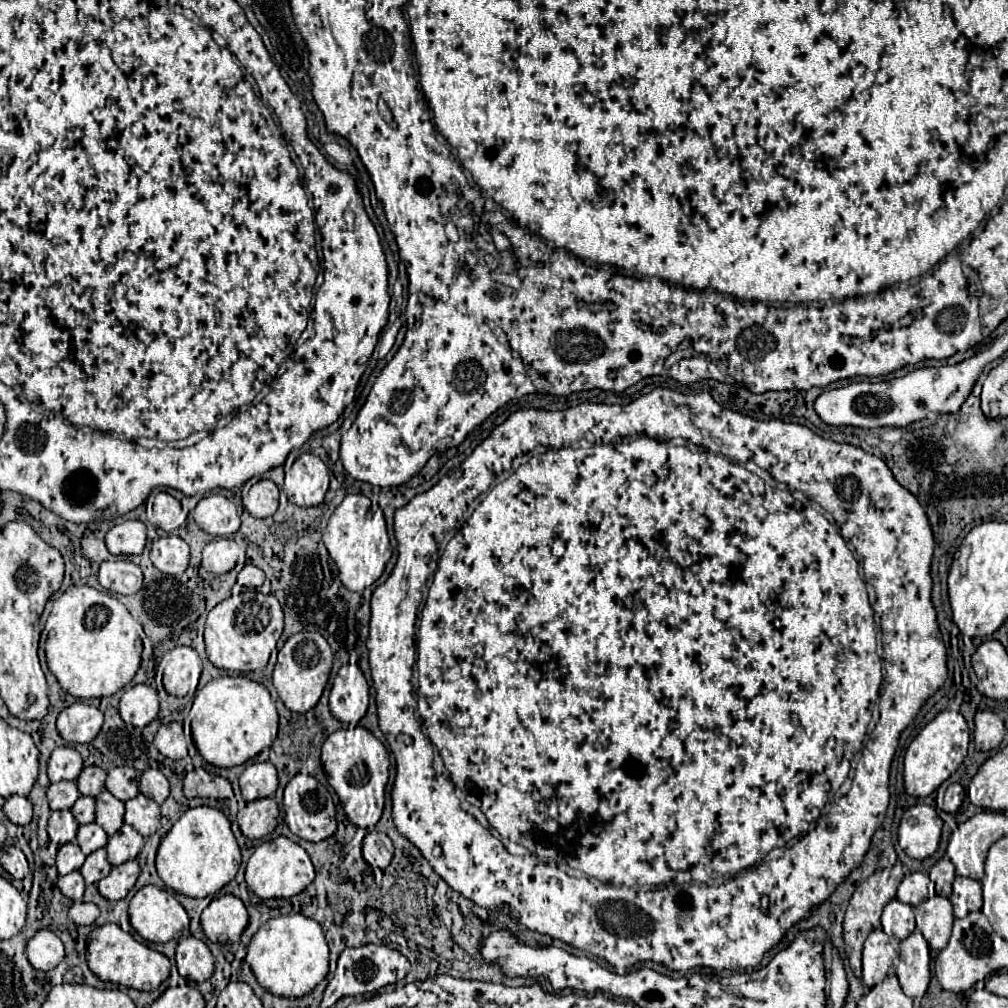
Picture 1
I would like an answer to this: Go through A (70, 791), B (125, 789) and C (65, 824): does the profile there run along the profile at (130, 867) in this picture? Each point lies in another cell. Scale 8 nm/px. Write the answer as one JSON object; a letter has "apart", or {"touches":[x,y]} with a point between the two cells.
{"A":"apart","B":"apart","C":"apart"}

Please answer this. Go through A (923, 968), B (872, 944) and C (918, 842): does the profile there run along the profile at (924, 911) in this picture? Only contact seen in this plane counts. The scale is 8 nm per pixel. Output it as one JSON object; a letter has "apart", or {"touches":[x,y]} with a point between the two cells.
{"A":{"touches":[923,937]},"B":"apart","C":"apart"}

